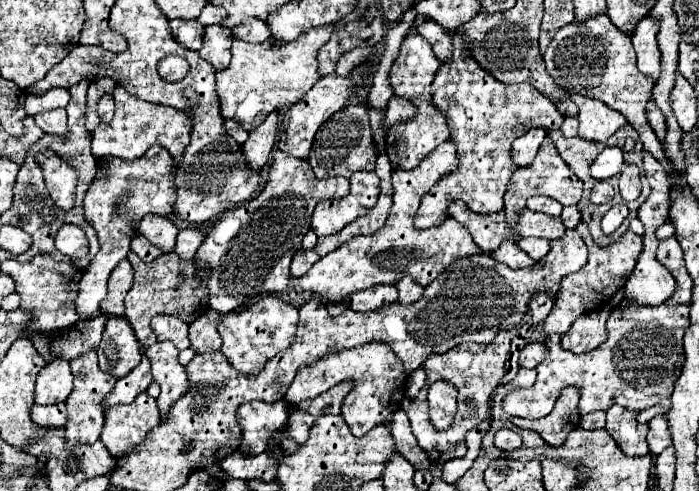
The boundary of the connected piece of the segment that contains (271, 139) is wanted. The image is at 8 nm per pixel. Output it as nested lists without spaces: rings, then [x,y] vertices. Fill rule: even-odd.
[[[273,111],[259,127],[255,127],[249,133],[249,139],[241,145],[245,157],[247,157],[247,165],[251,169],[261,169],[267,159],[269,153],[275,145],[275,135],[277,135],[277,127],[279,127],[279,111]]]

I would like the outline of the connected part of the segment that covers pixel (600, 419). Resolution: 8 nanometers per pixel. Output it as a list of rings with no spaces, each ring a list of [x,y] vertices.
[[[595,411],[595,413],[583,415],[581,421],[579,421],[579,425],[585,427],[585,429],[599,429],[599,427],[605,427],[605,413],[603,413],[603,411]]]

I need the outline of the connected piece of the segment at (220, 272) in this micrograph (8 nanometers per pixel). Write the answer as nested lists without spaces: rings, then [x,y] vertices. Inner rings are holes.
[[[277,151],[263,191],[245,205],[225,211],[195,255],[197,265],[211,269],[209,307],[219,313],[231,313],[261,293],[287,291],[291,281],[289,265],[293,255],[301,249],[303,235],[311,227],[315,205],[319,199],[341,199],[347,193],[347,179],[315,179],[305,159]]]

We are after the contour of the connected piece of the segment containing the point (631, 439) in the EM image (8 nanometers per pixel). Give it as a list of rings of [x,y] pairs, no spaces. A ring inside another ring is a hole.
[[[619,405],[611,407],[607,411],[607,431],[617,441],[619,449],[629,457],[643,457],[649,453],[647,445],[647,425],[641,425],[635,421],[635,411],[623,409]]]

